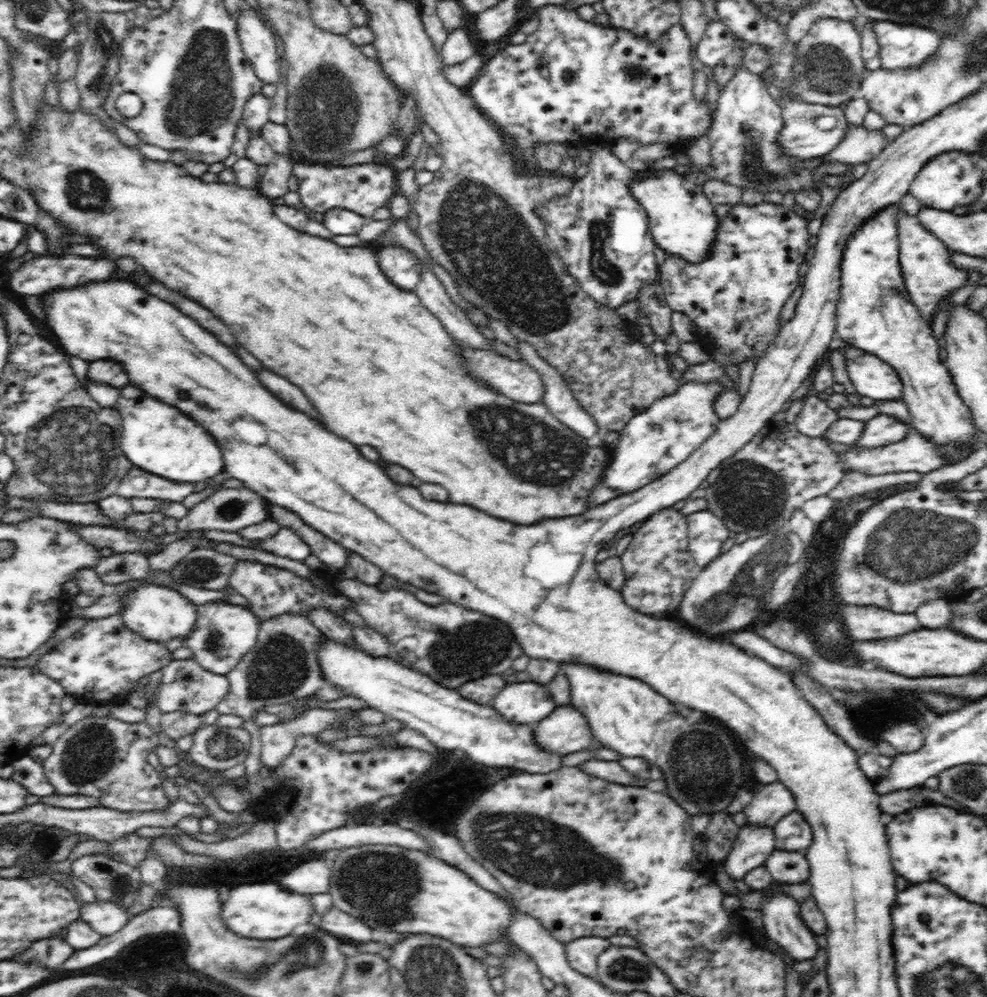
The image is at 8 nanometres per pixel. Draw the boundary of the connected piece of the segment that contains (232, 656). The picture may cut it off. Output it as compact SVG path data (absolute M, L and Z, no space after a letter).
M226 601L206 602L196 607L196 626L185 638L184 646L190 648L196 662L214 674L227 675L241 662L242 656L256 646L260 631L259 618L246 609Z

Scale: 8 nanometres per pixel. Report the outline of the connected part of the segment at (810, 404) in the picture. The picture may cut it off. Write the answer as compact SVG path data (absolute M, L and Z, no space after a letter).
M808 394L805 404L796 416L794 423L800 433L808 437L823 437L825 430L840 416L828 406L824 397Z

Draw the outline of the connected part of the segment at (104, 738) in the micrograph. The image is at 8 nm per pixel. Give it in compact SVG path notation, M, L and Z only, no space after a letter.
M89 715L64 729L60 738L54 742L52 753L41 764L48 782L54 786L57 794L96 797L102 802L102 807L124 812L162 810L168 806L168 796L162 787L160 773L148 763L152 738L156 736L146 721L130 724L110 716L101 718Z

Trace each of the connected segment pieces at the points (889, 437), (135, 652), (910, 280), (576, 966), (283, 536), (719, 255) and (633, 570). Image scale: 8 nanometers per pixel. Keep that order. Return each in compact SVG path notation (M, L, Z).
M885 414L865 422L860 438L853 444L856 448L878 448L902 440L910 433L910 425Z
M113 614L106 618L96 618L88 620L86 626L72 636L65 638L62 642L49 650L43 657L36 662L37 670L44 675L59 682L66 691L66 694L73 695L74 698L84 696L88 700L97 700L99 703L109 702L115 696L123 694L132 689L141 678L152 674L152 672L164 668L171 661L171 653L166 644L158 641L148 640L141 637L138 633L129 630L122 621L119 614Z
M900 212L898 219L899 263L906 289L911 301L918 307L921 315L932 323L936 316L936 306L940 300L948 297L963 286L969 272L952 265L949 249L934 233L924 228L916 215Z
M596 935L576 938L565 944L565 953L570 969L586 977L596 977L599 954L610 945L608 939Z
M280 528L274 536L256 540L254 545L260 551L301 562L313 554L310 545L292 528Z
M762 201L753 206L743 203L732 205L730 212L719 223L709 255L697 263L692 263L678 255L666 254L664 263L659 266L658 281L664 288L665 301L676 312L685 314L695 326L695 332L704 334L710 344L710 359L703 363L691 364L682 373L682 382L717 382L726 390L735 388L728 376L726 367L739 366L744 360L760 360L770 342L776 338L783 325L780 310L797 286L800 276L811 253L810 234L807 220L788 210L786 206Z
M672 507L664 508L644 520L642 526L633 534L632 541L621 556L625 580L620 592L628 606L650 616L656 613L664 614L664 612L668 612L668 616L672 616L672 612L677 611L684 593L703 569L694 561L688 545L687 516L680 514L679 510Z

